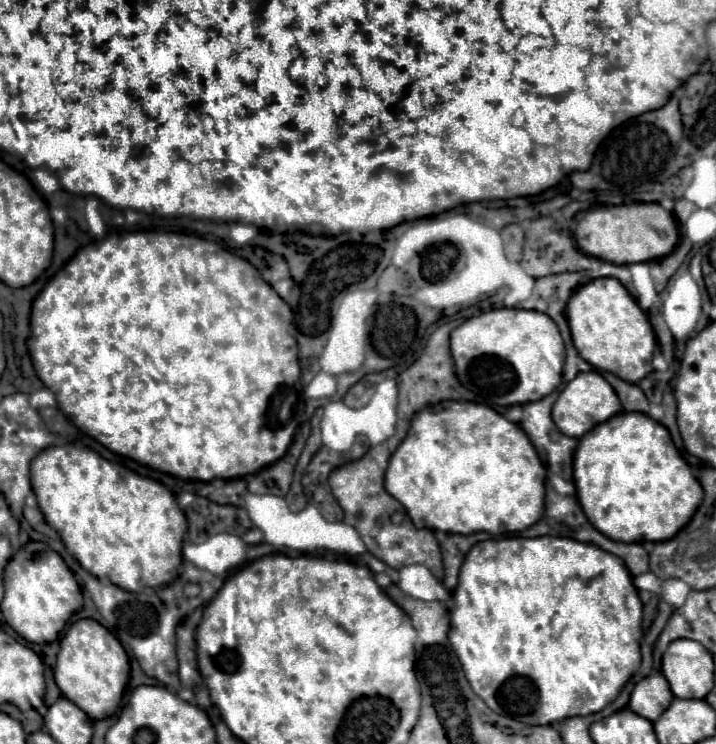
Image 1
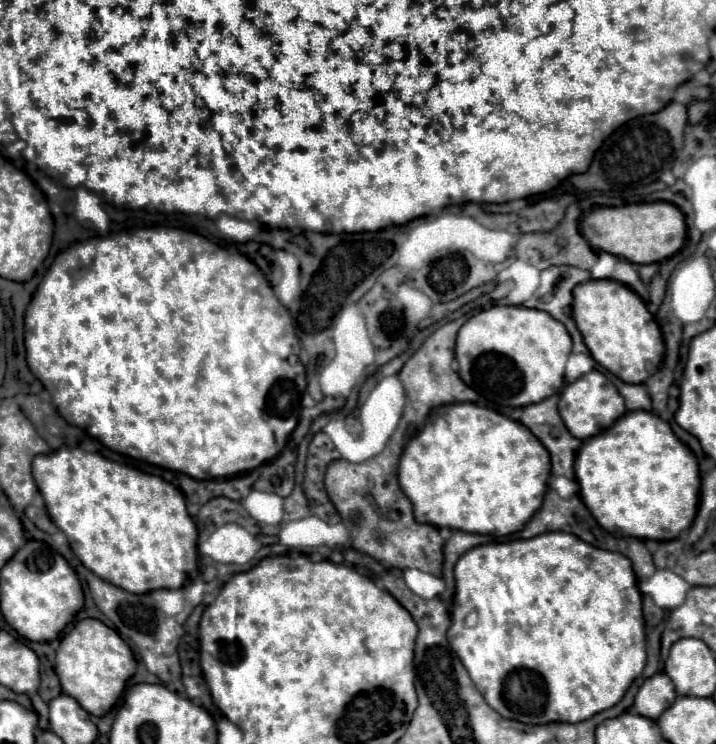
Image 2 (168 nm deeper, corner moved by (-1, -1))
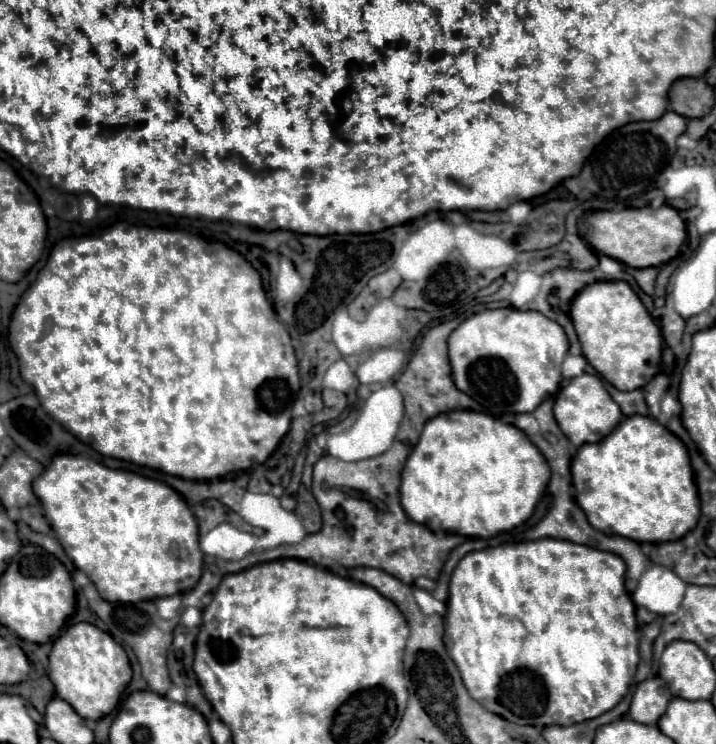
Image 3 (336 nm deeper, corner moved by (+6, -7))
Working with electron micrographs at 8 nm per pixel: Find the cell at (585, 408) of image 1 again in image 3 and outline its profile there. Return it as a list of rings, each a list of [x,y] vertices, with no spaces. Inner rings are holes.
[[[581,374],[577,378],[571,378],[569,384],[557,394],[553,414],[555,414],[555,420],[561,428],[561,432],[575,446],[599,442],[599,438],[605,438],[623,418],[623,414],[619,414],[619,406],[615,406],[613,398],[607,394],[599,376],[595,376],[595,374]]]

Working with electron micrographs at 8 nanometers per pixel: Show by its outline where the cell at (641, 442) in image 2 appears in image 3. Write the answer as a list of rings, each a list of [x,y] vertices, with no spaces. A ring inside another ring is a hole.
[[[651,416],[623,418],[621,424],[601,442],[583,444],[571,464],[575,500],[589,524],[607,534],[635,542],[671,542],[683,538],[699,520],[699,496],[693,480],[691,460],[685,444]]]

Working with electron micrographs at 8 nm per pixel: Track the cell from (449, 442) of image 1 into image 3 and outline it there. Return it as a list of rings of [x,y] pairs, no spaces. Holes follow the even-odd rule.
[[[451,410],[431,418],[409,454],[401,472],[401,506],[413,522],[427,526],[429,530],[449,532],[459,536],[491,538],[499,532],[521,526],[535,510],[541,492],[549,482],[551,470],[543,454],[533,446],[527,434],[511,424],[503,424],[481,412]]]

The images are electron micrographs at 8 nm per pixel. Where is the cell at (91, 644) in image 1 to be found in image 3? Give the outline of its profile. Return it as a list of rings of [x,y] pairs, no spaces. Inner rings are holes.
[[[89,622],[69,626],[67,632],[53,642],[53,650],[49,654],[49,678],[57,696],[69,702],[73,710],[87,720],[99,720],[117,706],[131,674],[125,650],[107,632]]]

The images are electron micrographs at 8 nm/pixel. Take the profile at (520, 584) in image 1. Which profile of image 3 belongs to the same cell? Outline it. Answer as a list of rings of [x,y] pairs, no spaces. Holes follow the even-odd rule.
[[[555,538],[469,552],[451,574],[443,642],[471,698],[513,724],[571,726],[597,718],[623,700],[639,664],[635,604],[625,590],[625,562],[617,554]]]

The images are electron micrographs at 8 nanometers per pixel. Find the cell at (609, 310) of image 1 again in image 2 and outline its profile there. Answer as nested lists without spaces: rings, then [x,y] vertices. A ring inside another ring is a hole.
[[[588,280],[574,288],[572,316],[592,358],[628,384],[646,382],[662,364],[664,340],[660,326],[642,298],[616,280]]]

